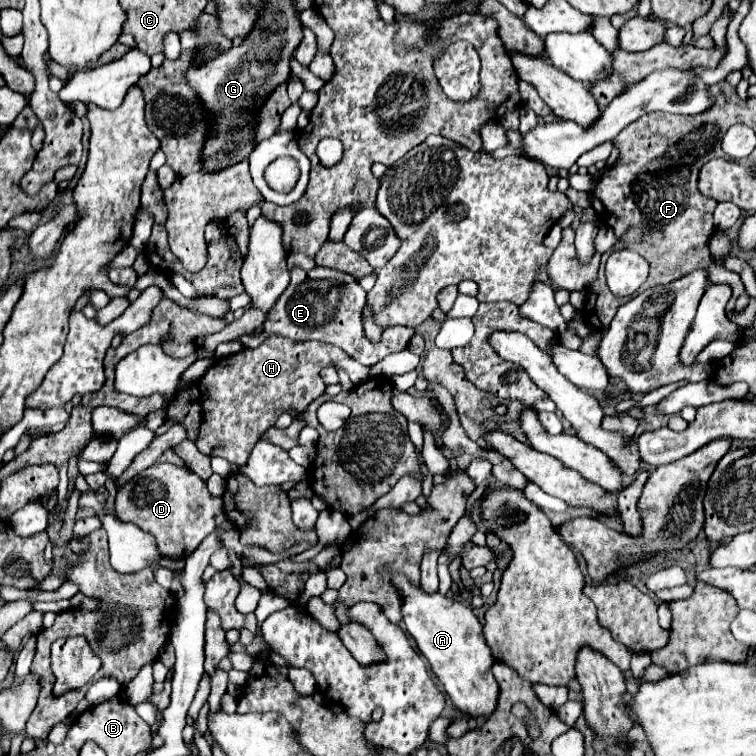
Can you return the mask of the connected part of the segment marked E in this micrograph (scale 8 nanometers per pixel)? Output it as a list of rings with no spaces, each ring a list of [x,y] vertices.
[[[297,266],[291,268],[291,282],[287,290],[279,296],[279,302],[275,302],[275,308],[267,314],[267,320],[263,324],[263,332],[259,336],[237,336],[235,340],[243,344],[243,348],[257,348],[267,336],[277,334],[291,340],[317,340],[327,342],[333,346],[339,346],[343,352],[347,352],[351,358],[359,360],[365,366],[373,366],[385,356],[405,350],[411,336],[415,334],[413,328],[405,326],[391,326],[383,330],[383,336],[379,342],[371,342],[363,332],[363,306],[365,306],[365,290],[359,286],[359,282],[349,276],[349,286],[345,290],[335,290],[335,304],[323,304],[321,298],[325,298],[329,292],[325,290],[307,290],[305,286],[311,280],[327,282],[329,274],[311,274],[307,270],[301,270]]]

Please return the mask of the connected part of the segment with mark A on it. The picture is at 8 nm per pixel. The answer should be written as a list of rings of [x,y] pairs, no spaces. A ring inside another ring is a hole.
[[[393,574],[391,584],[401,596],[401,612],[407,632],[415,638],[417,648],[429,660],[431,670],[437,674],[439,682],[443,680],[443,688],[451,696],[453,704],[471,716],[491,716],[497,706],[499,684],[493,678],[491,666],[495,658],[491,656],[489,646],[485,644],[485,636],[481,624],[473,610],[449,596],[439,592],[425,592],[421,584],[409,582],[407,576]]]

